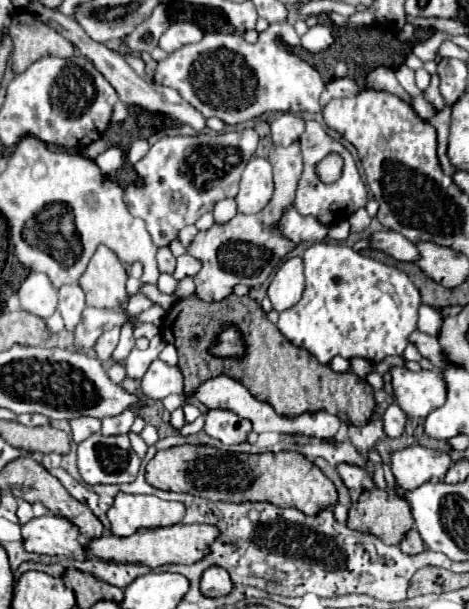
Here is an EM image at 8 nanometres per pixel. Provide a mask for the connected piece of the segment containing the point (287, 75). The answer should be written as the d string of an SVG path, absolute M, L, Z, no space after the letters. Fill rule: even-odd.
M289 22L271 24L265 32L259 34L259 40L255 44L245 42L245 38L239 34L221 34L221 32L205 34L201 42L189 44L181 50L169 54L165 60L157 62L153 80L157 84L175 88L205 118L215 116L229 126L243 124L265 112L311 112L311 114L321 112L319 96L321 96L325 84L323 84L319 72L313 66L309 66L305 60L295 56L293 52L287 52L283 48L283 44L287 44L287 46L299 44L299 36L297 36L293 24L289 24Z

